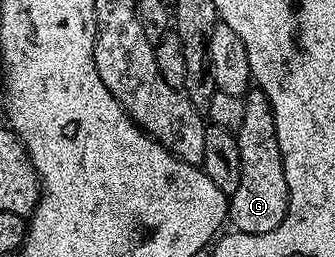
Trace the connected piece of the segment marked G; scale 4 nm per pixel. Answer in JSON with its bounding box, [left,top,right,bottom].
[228,89,288,237]

